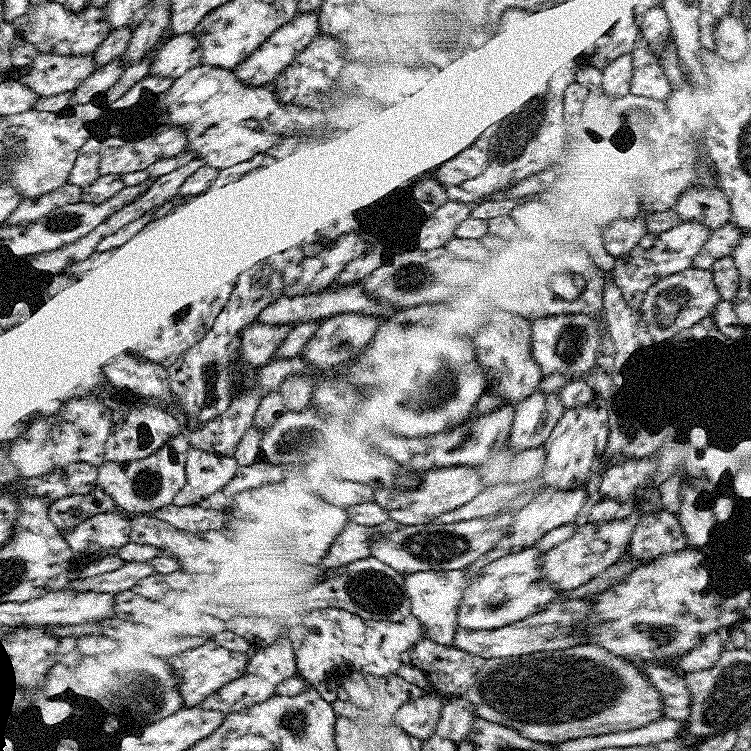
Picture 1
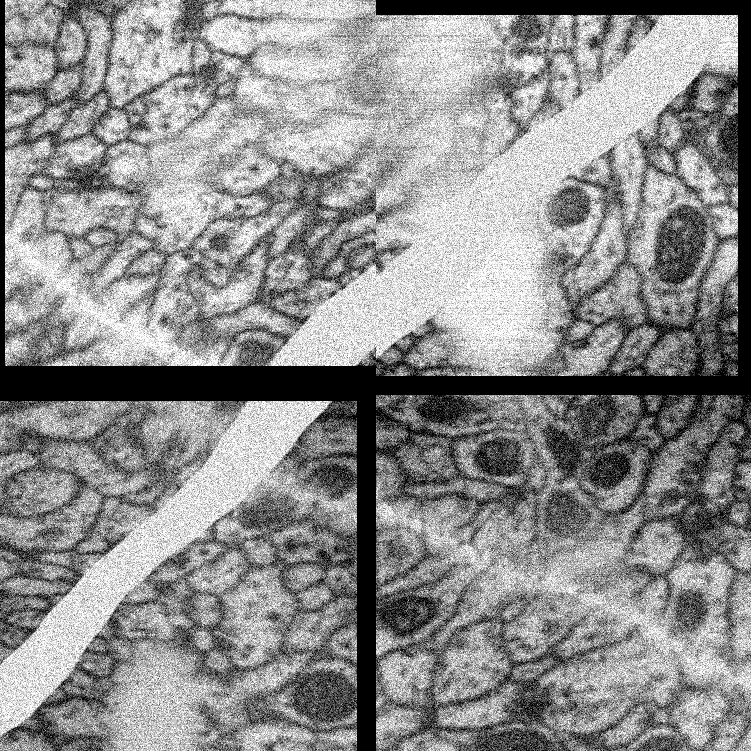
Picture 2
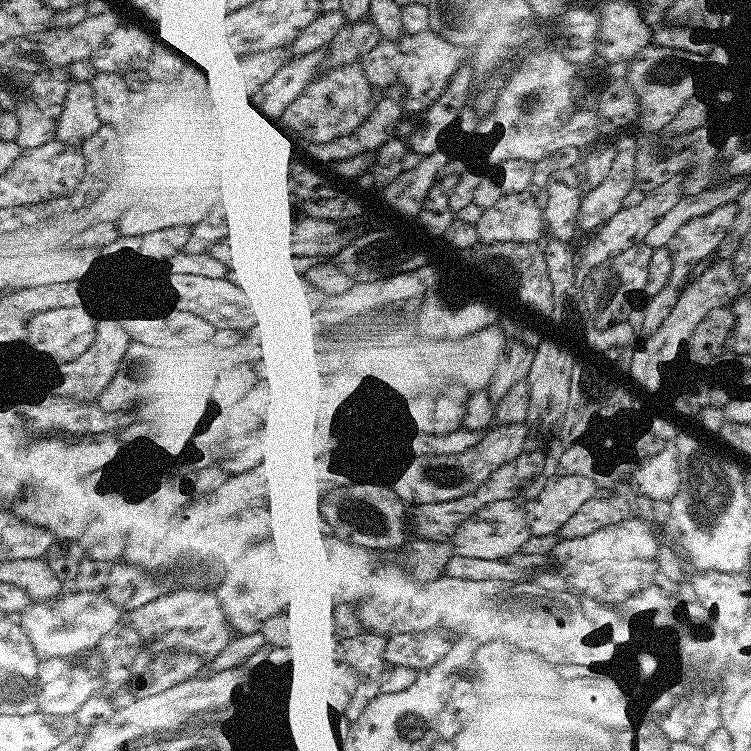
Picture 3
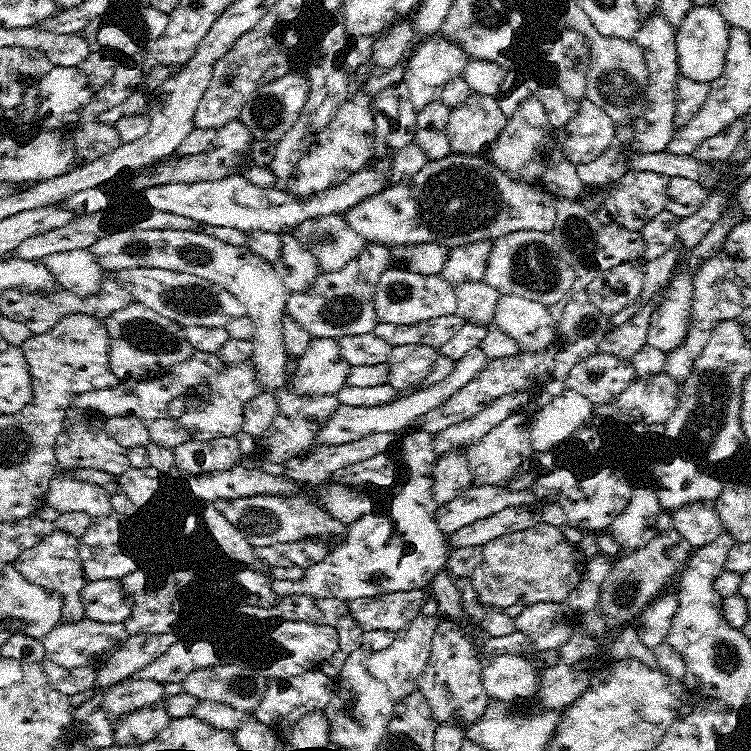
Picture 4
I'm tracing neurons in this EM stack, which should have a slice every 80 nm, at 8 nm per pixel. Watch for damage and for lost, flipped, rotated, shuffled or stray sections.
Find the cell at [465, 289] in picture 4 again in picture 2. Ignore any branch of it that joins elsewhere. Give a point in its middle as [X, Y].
[472, 489]

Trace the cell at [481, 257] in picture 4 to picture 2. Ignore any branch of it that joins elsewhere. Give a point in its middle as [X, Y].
[427, 459]

